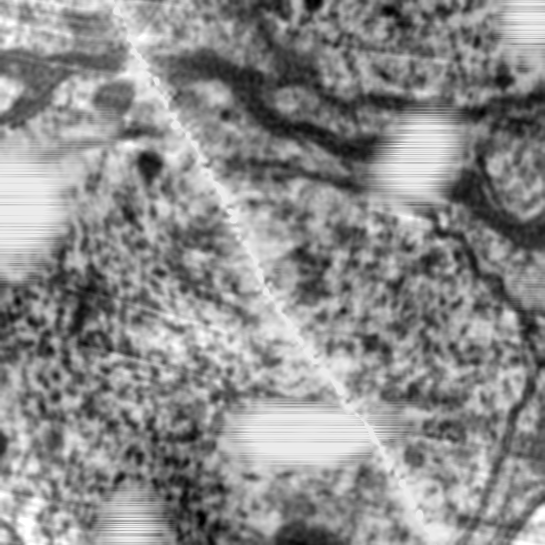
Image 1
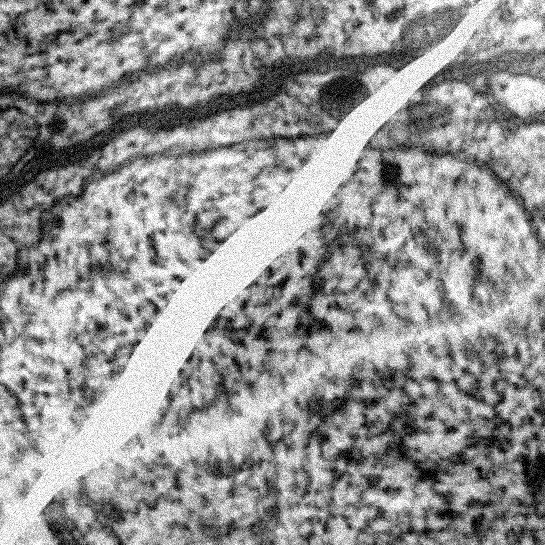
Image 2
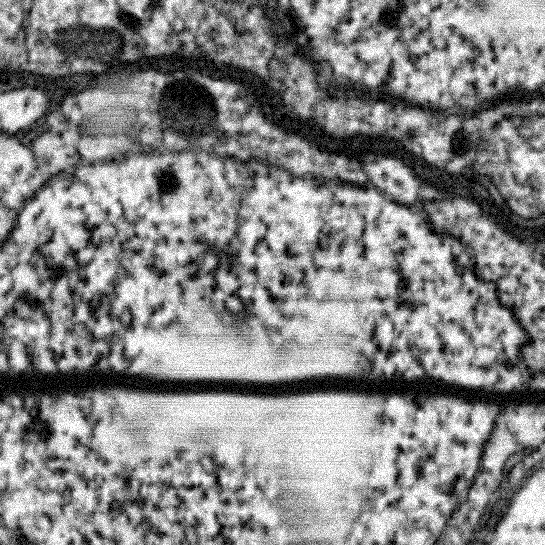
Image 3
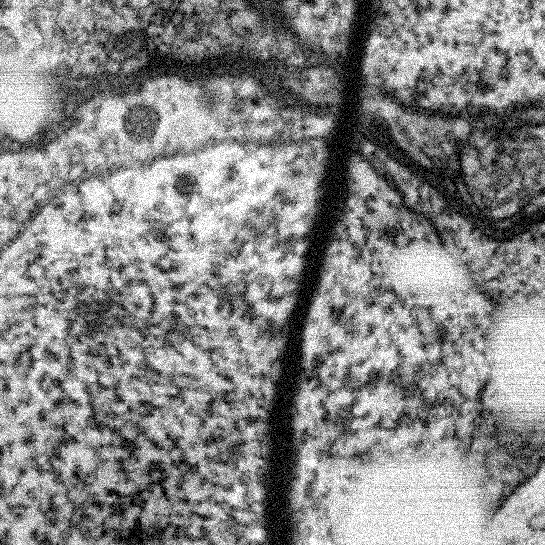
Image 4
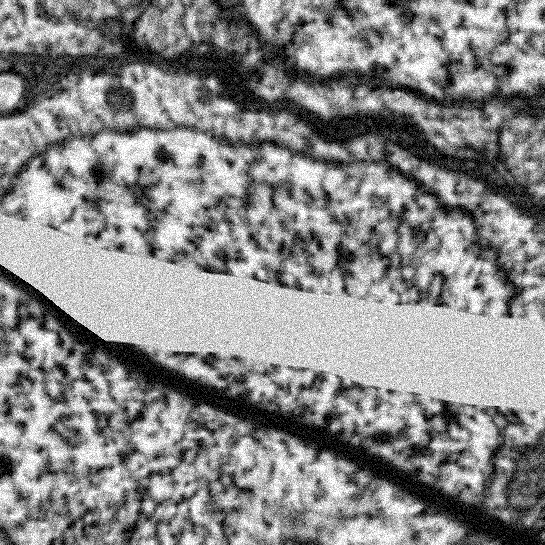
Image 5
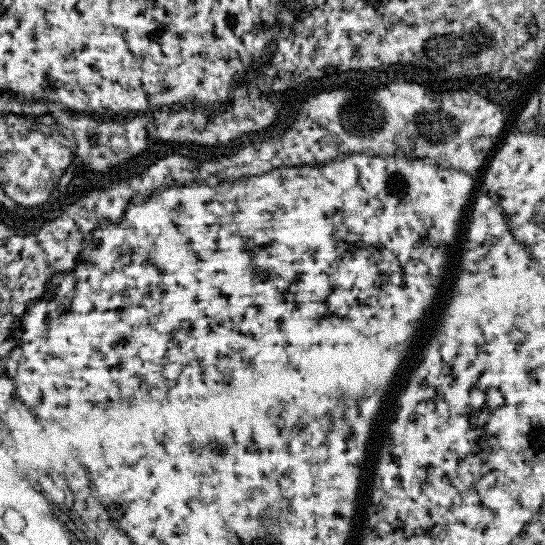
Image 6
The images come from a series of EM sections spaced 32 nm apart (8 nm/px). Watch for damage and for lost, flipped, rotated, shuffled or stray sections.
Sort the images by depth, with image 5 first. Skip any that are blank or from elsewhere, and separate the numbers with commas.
5, 4, 1, 6, 2, 3

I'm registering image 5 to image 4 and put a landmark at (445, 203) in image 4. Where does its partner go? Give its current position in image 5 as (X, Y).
(486, 187)

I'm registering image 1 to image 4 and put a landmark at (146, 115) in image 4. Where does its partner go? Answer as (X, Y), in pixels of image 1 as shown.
(119, 94)

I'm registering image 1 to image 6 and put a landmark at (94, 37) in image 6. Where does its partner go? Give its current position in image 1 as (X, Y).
(456, 24)

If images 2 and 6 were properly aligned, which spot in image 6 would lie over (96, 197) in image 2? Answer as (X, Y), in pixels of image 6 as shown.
(138, 220)

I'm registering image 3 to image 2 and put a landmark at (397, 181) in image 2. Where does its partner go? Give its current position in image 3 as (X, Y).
(160, 190)

